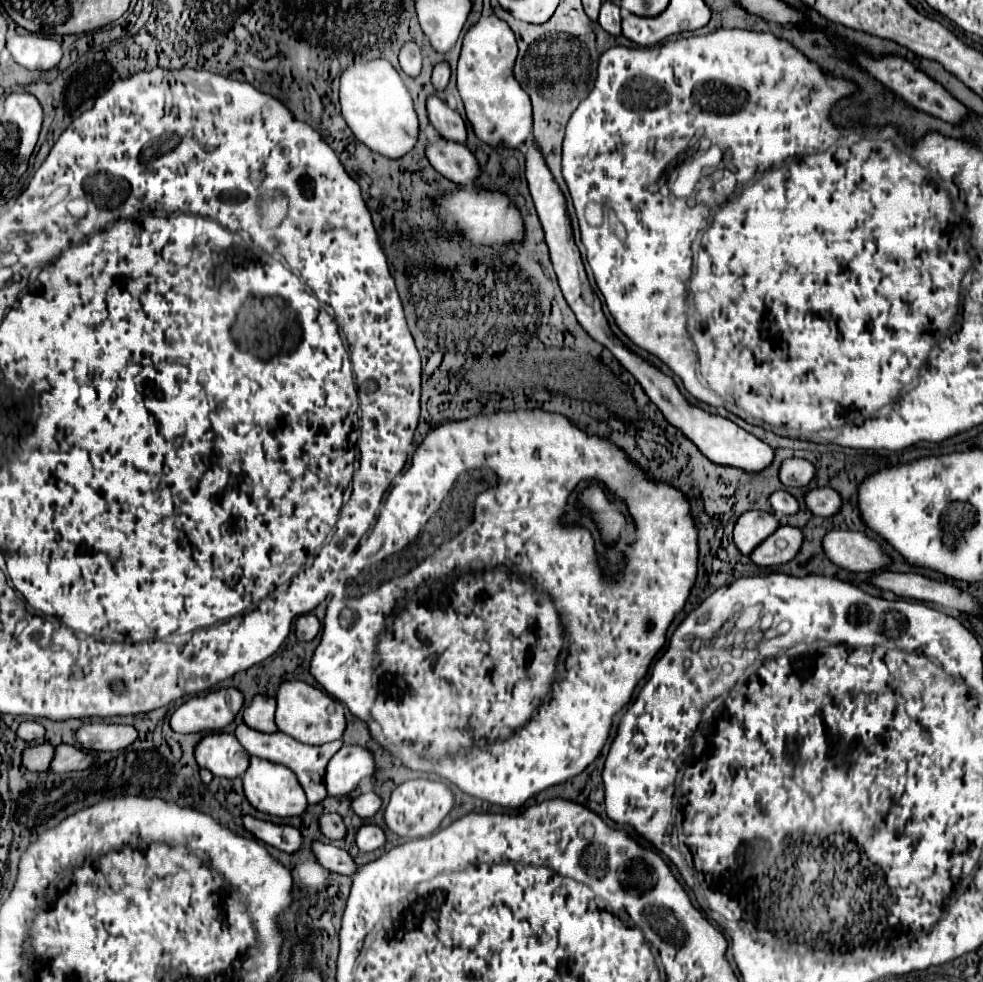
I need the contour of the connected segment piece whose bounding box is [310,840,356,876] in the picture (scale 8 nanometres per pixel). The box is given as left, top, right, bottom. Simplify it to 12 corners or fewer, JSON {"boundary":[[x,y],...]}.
{"boundary":[[318,842],[310,844],[326,870],[354,874],[356,864],[348,852]]}

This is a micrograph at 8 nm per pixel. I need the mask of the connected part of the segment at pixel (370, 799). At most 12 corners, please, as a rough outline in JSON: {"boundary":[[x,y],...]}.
{"boundary":[[374,792],[354,798],[354,814],[370,818],[376,814],[382,800]]}

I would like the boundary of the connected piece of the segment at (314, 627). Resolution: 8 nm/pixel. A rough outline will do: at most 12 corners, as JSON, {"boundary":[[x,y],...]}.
{"boundary":[[314,614],[296,620],[296,638],[312,640],[320,632],[320,620]]}

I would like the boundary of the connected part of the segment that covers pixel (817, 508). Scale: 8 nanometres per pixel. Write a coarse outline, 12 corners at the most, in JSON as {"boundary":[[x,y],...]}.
{"boundary":[[812,488],[804,494],[806,508],[816,516],[840,510],[832,488]]}

